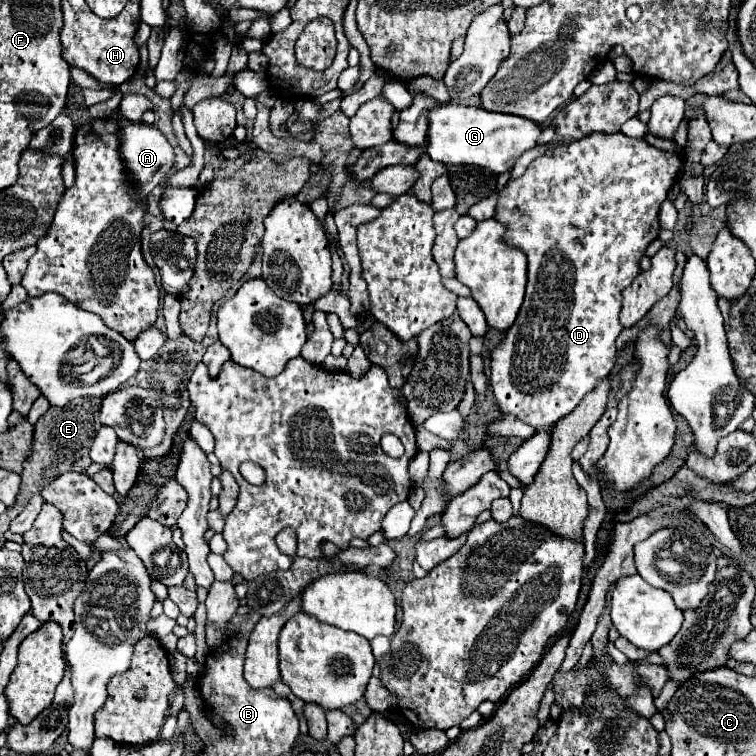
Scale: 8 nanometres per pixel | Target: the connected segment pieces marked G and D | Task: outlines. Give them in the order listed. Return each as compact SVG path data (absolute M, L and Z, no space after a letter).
M443 103L429 111L427 115L427 147L425 153L443 165L477 165L493 173L503 173L513 169L517 157L535 147L541 127L529 123L529 119L519 119L517 115L493 113L483 107L465 107Z
M613 133L613 135L589 135L589 139L579 139L577 143L549 149L541 157L533 159L521 177L507 181L507 185L503 187L503 191L497 199L493 219L503 223L507 229L503 235L503 241L509 243L511 247L521 249L527 255L527 293L525 293L525 301L521 305L521 311L519 311L513 327L505 333L505 339L491 353L491 379L489 379L489 383L493 387L493 393L499 403L501 413L513 413L521 421L525 421L527 425L535 427L537 431L549 429L553 423L557 423L557 419L571 413L579 405L579 401L585 397L585 393L589 393L595 387L595 383L599 379L605 379L613 371L615 353L617 353L615 341L623 329L619 323L621 291L625 287L629 287L631 281L639 275L641 269L639 269L637 261L643 257L649 243L653 239L657 239L657 235L661 231L659 217L657 217L659 205L667 199L669 187L677 181L677 177L681 177L683 167L685 167L685 155L679 151L675 151L675 153L661 151L661 149L651 147L643 139L631 139L631 137L625 137L623 133Z

